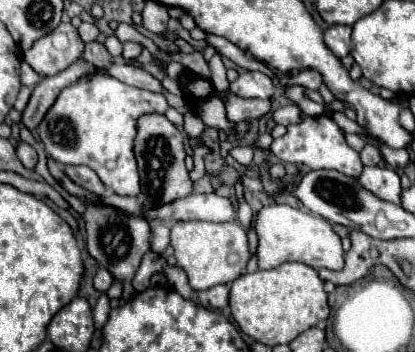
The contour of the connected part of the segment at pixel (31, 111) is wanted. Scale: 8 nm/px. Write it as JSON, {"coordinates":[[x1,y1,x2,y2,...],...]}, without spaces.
{"coordinates":[[77,61,73,65,69,65,65,71,53,75,53,77,43,77,35,87,33,87,33,93,29,97,29,103,23,111,23,117,21,117,21,123,33,131,37,129,37,125,41,123,41,119,45,117,45,113,49,111,49,107,53,105,53,101,57,99,57,93,67,87,67,85,73,85,79,77,83,75,89,75,93,73,93,69,85,63,85,61]]}

